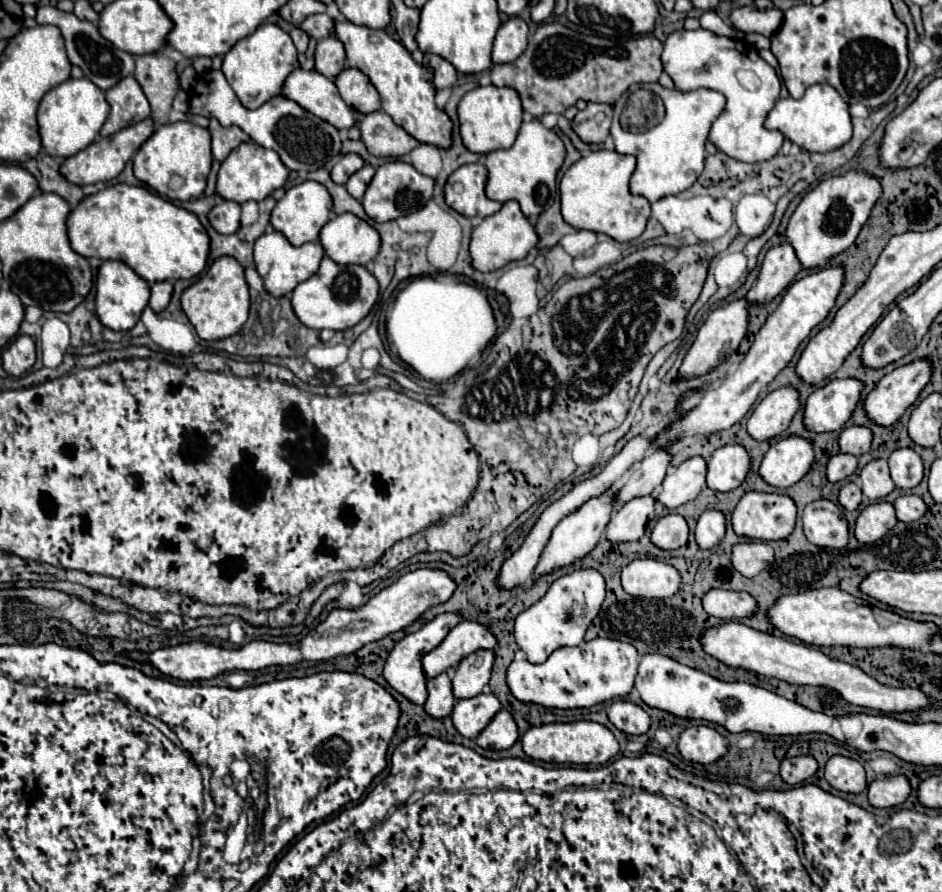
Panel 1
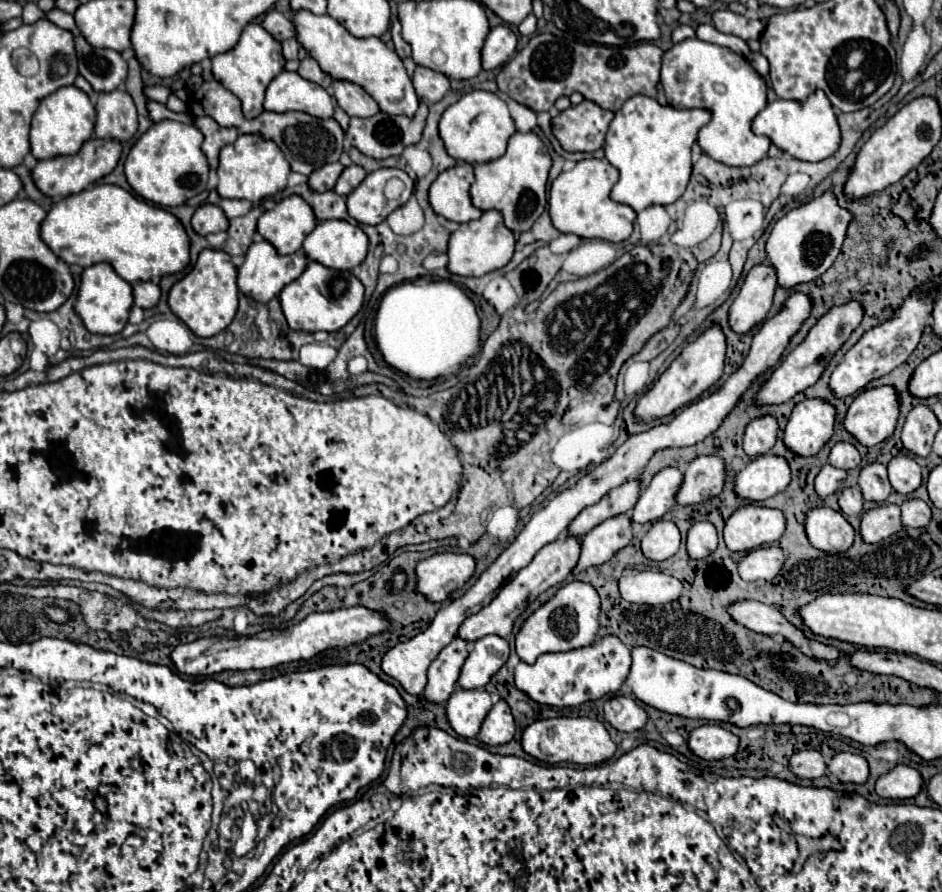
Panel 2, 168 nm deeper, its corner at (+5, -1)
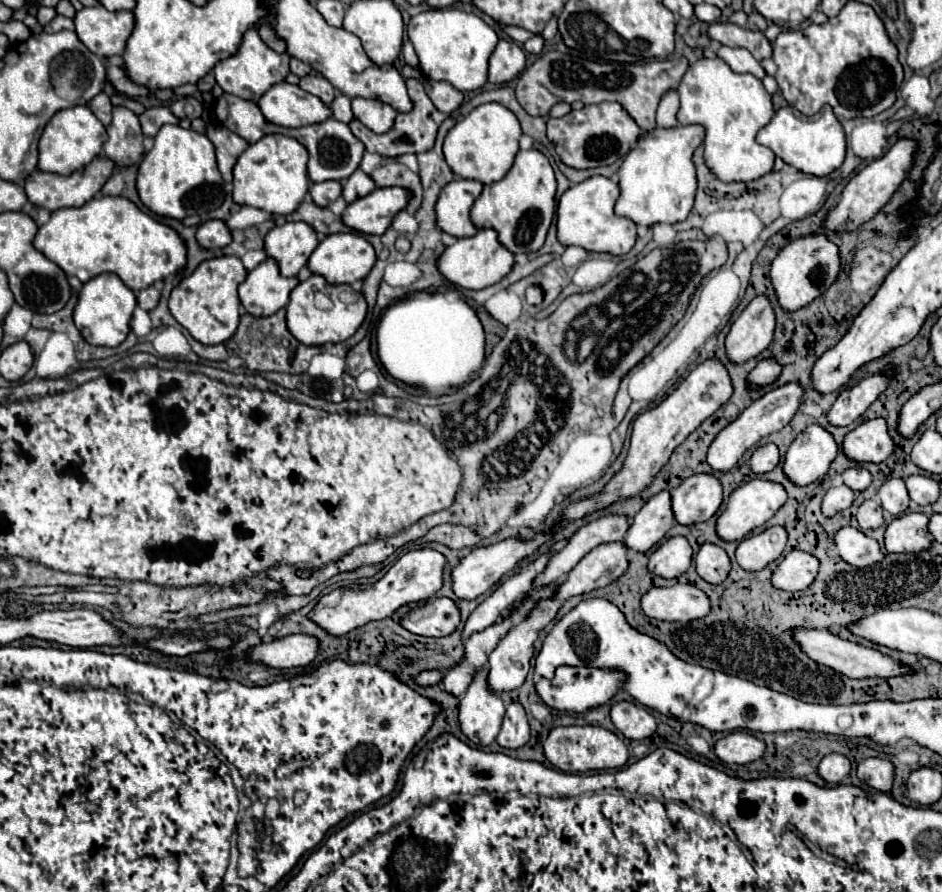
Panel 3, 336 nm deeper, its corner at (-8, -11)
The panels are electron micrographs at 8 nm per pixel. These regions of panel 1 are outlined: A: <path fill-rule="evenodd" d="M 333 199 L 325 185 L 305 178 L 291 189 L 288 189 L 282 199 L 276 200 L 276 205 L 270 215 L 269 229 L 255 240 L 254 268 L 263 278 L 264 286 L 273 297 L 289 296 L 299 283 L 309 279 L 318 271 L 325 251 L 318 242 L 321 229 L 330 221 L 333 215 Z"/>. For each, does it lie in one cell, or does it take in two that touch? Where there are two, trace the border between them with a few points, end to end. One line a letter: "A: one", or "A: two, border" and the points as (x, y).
A: two, border (270, 228), (278, 230), (296, 246), (309, 241), (317, 242)

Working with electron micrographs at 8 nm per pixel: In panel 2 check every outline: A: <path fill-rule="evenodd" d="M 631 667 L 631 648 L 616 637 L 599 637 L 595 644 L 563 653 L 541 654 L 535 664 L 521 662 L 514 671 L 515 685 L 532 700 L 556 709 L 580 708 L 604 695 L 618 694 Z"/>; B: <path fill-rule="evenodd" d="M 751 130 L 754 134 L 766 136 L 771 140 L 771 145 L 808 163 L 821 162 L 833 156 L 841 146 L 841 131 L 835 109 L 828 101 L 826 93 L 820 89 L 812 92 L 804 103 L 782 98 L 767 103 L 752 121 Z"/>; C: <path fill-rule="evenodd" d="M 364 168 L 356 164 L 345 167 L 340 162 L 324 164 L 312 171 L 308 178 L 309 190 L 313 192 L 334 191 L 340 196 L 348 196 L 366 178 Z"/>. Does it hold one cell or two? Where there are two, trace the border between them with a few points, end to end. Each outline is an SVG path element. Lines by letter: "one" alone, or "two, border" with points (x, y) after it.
A: one
B: one
C: two, border (344, 166), (333, 185), (333, 190)

